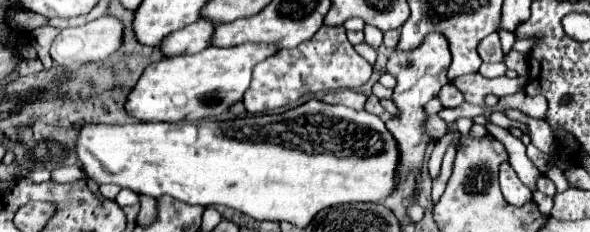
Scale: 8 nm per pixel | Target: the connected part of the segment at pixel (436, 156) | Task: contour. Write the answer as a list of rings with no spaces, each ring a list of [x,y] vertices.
[[[453,128],[449,133],[441,137],[435,145],[427,163],[428,171],[432,180],[437,178],[439,175],[441,163],[449,144],[455,139],[460,139],[460,137],[461,134],[459,130],[457,128]]]

